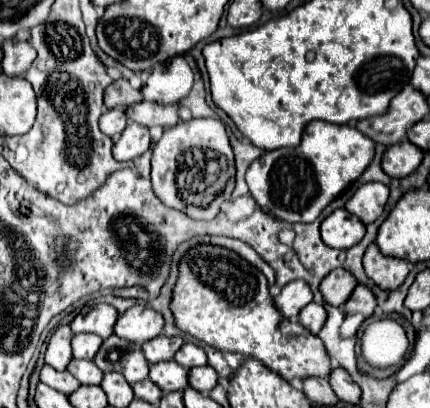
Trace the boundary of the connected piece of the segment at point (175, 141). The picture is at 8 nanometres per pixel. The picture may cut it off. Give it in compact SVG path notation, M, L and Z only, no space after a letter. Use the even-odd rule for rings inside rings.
M192 118L188 122L182 122L182 124L176 124L168 130L164 130L164 136L154 144L154 150L152 150L152 188L156 192L156 196L168 204L170 208L176 208L176 210L182 210L186 212L188 216L192 218L200 218L200 220L208 220L208 218L214 218L218 214L218 204L222 200L226 200L230 194L232 194L232 188L234 188L234 172L236 172L236 166L234 166L234 154L232 154L232 146L230 146L230 138L226 134L226 128L220 120L216 118ZM192 148L200 148L200 150L214 150L216 154L222 154L228 162L228 182L226 182L226 188L224 192L214 198L214 202L206 208L200 208L200 206L188 206L180 196L178 196L178 186L176 186L176 174L178 174L178 160L180 156L186 152L186 150L192 150Z

